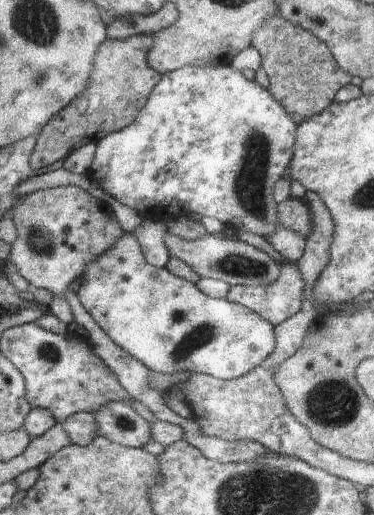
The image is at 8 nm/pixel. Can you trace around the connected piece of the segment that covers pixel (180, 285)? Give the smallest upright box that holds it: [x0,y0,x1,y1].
[77,233,275,380]

